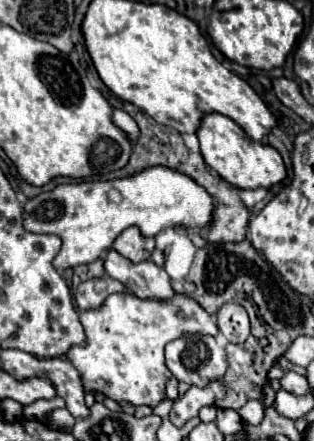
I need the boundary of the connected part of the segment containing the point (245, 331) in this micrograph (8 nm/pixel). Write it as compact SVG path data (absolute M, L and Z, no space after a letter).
M228 302L218 310L216 316L218 316L218 328L228 338L228 342L234 342L234 344L246 342L250 334L250 322L248 322L246 310L240 304Z

